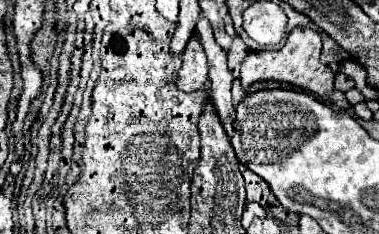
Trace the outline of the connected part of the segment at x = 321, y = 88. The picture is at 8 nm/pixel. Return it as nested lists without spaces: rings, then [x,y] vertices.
[[[294,27],[286,39],[286,45],[278,51],[250,51],[242,63],[242,87],[248,89],[254,83],[266,83],[266,81],[278,81],[288,83],[296,89],[302,89],[306,93],[318,95],[320,99],[332,97],[334,89],[334,73],[328,65],[320,61],[322,53],[322,39],[316,31],[306,27]]]

